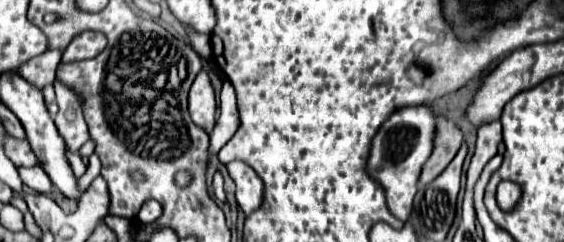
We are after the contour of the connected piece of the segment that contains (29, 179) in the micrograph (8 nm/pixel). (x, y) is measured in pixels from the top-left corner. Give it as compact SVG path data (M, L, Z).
M36 165L36 167L18 167L20 171L20 179L24 181L24 185L28 185L32 191L48 195L52 191L52 181L50 177L46 177L46 171Z

